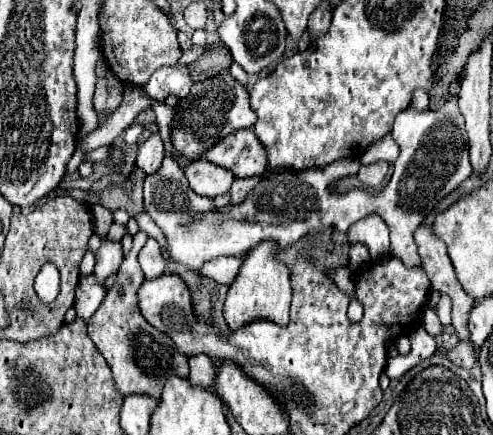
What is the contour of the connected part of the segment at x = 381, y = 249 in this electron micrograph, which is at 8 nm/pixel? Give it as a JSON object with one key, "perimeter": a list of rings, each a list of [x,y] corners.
{"perimeter":[[[372,215],[366,217],[358,223],[354,223],[348,229],[348,243],[362,243],[368,247],[372,261],[384,259],[390,255],[390,237],[388,237],[388,227],[384,225],[384,221],[380,221],[380,217]]]}

